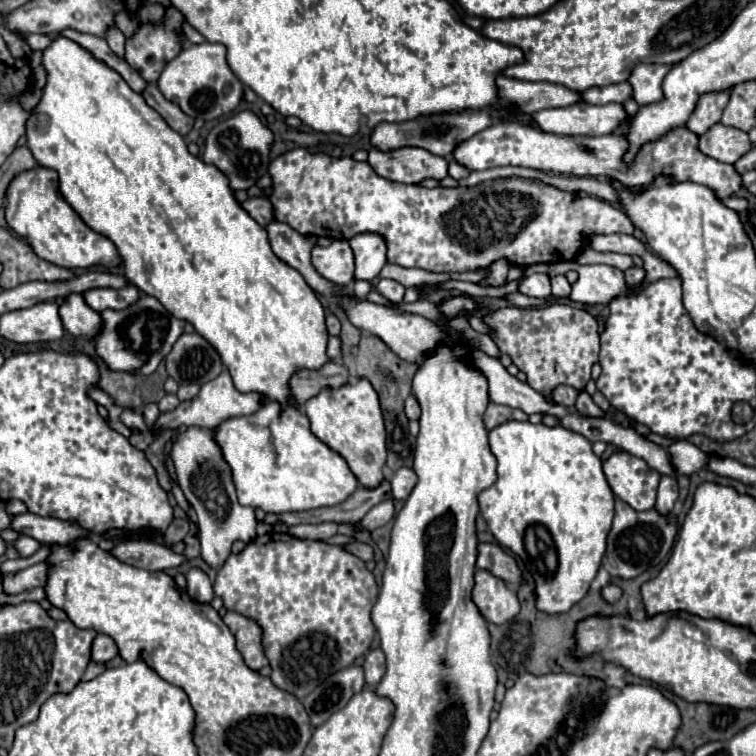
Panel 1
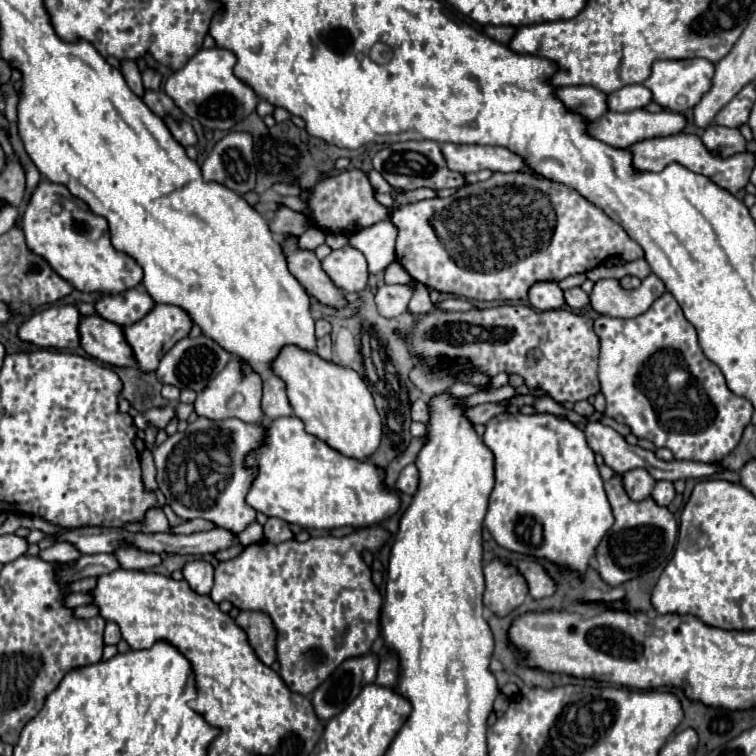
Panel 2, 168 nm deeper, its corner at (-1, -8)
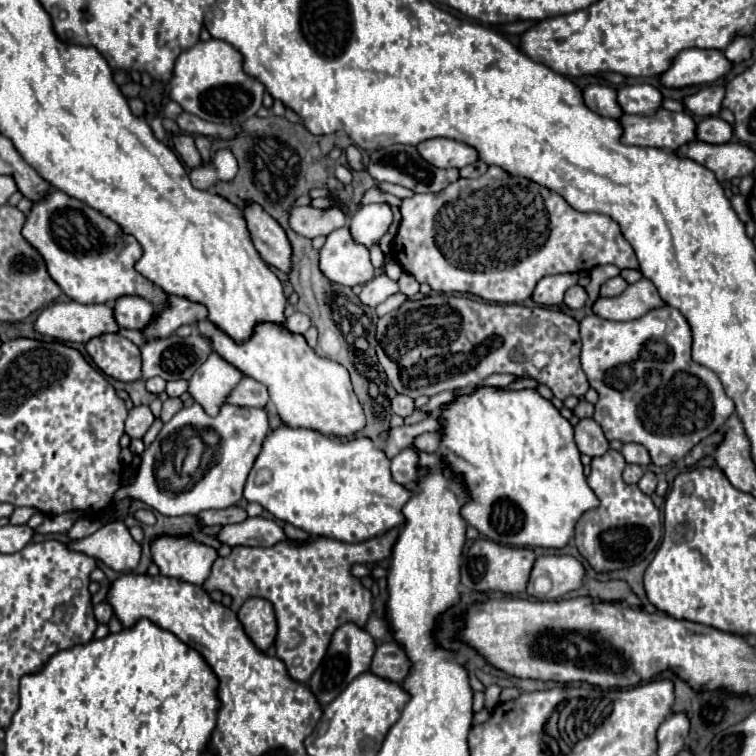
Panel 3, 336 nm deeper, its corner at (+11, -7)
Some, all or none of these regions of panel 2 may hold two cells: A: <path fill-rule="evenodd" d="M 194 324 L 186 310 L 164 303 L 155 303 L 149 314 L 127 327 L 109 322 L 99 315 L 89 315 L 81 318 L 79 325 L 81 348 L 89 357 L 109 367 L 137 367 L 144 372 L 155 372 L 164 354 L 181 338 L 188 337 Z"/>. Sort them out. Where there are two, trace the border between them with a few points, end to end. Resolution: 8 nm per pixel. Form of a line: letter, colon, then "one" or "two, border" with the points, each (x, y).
A: two, border (123, 327), (125, 340), (131, 347), (137, 366)

